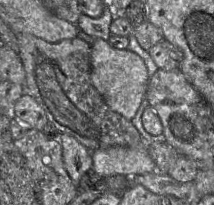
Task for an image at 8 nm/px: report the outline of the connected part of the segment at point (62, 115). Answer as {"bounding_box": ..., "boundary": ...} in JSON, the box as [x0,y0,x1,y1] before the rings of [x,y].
{"bounding_box":[18,33,143,152],"boundary":[[[18,33],[18,55],[26,73],[24,93],[31,95],[44,110],[49,124],[60,133],[74,137],[90,152],[113,146],[137,147],[143,145],[143,139],[133,123],[113,111],[105,102],[91,81],[91,45],[80,36],[50,43],[28,33]]]}

